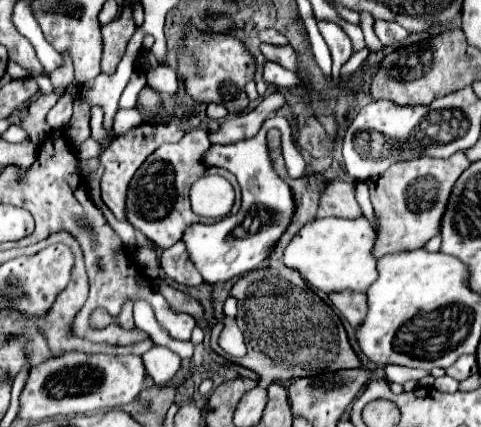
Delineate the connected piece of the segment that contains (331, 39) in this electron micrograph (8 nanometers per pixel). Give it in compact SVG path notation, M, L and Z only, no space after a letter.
M318 21L318 29L324 37L324 41L330 47L330 55L332 55L332 79L338 79L338 71L340 67L354 55L352 49L352 41L348 39L348 35L336 27L334 23L326 23L326 21Z

